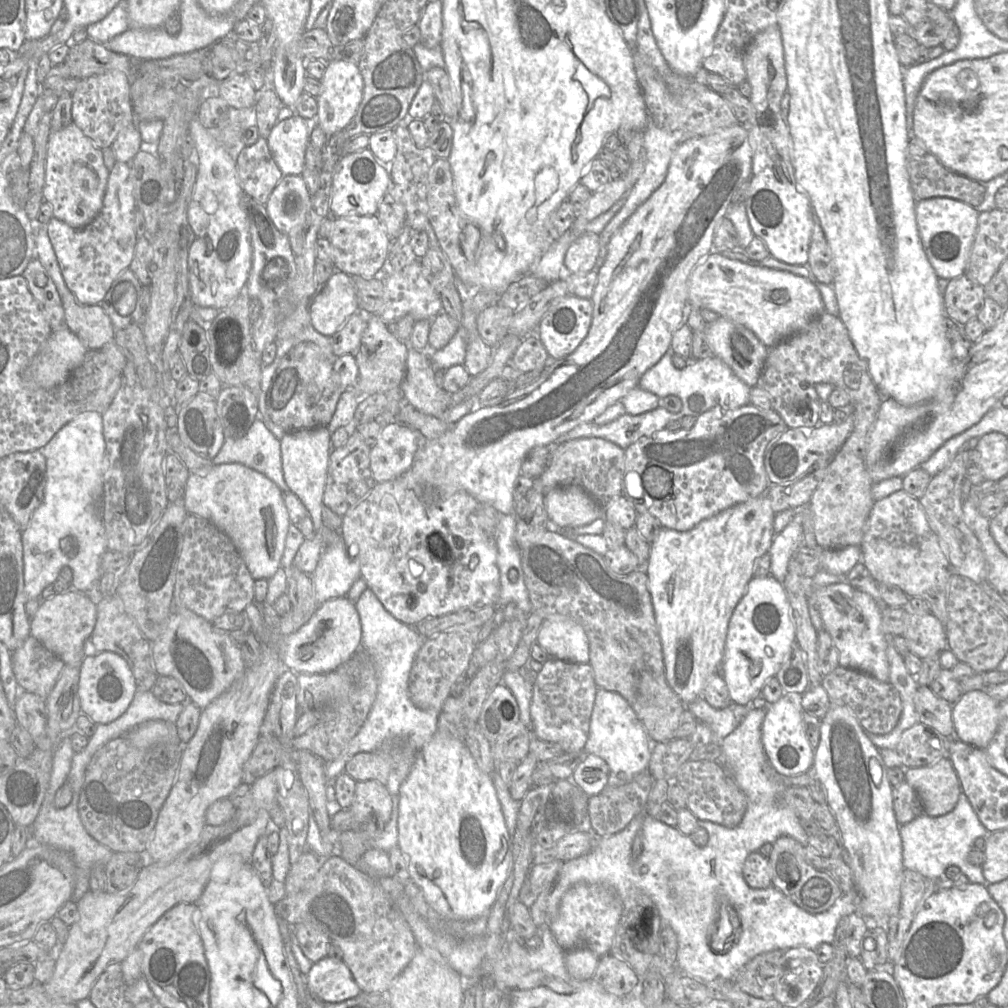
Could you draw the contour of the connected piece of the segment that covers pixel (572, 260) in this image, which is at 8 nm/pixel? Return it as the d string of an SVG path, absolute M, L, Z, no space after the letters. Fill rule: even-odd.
M584 233L568 248L564 264L566 271L572 274L584 274L596 265L600 252L600 235Z

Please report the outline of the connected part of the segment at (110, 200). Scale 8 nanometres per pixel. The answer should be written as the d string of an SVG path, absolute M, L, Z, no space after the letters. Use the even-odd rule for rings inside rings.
M116 161L109 171L102 208L89 224L73 228L54 217L47 224L48 235L65 284L82 304L98 305L114 280L129 268L137 242L135 209L130 163Z

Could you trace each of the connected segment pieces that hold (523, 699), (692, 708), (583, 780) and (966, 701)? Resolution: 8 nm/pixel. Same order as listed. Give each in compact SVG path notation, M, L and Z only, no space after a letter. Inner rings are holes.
M525 664L519 670L505 672L503 683L510 689L517 701L521 722L531 730L532 720L530 706L533 693L534 674L532 674L527 667L528 666Z
M698 698L685 706L698 721L704 722L711 728L714 740L721 740L730 734L746 716L750 707L731 703L726 708L716 709L703 698Z
M587 753L574 769L571 780L590 797L599 794L607 786L608 775L607 763L595 754Z
M981 690L962 694L953 704L953 737L986 749L1000 724L1000 703Z

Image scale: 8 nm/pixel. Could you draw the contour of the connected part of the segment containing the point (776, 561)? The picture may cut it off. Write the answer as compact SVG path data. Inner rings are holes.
M796 511L790 523L773 538L769 549L771 556L770 575L783 584L789 562L803 545L801 516Z

